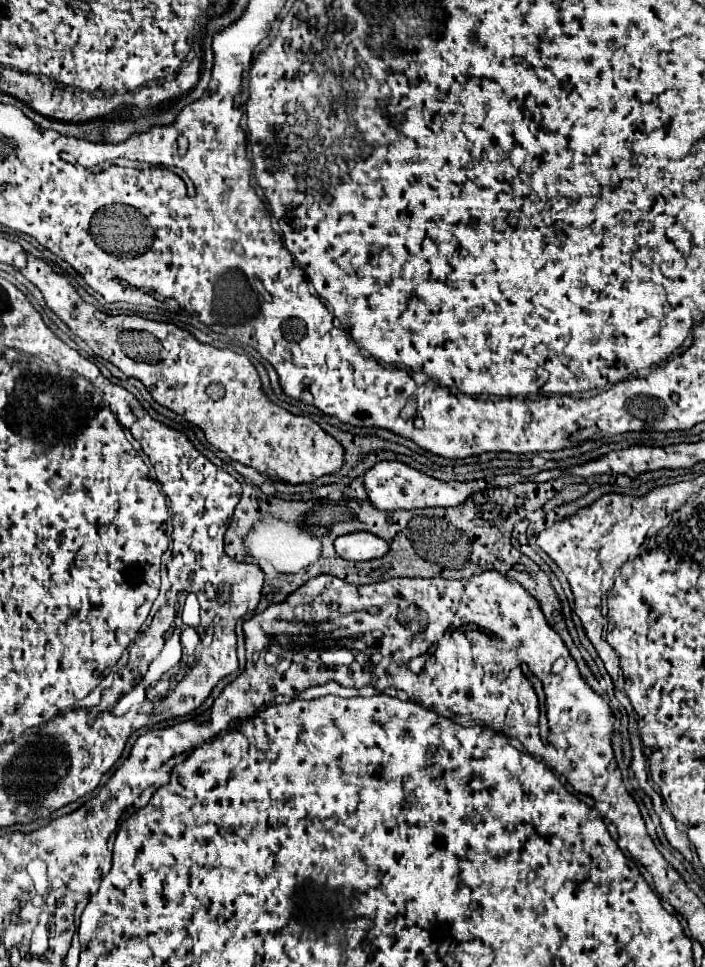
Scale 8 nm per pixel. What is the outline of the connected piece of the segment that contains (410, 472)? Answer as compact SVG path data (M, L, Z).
M378 462L372 470L364 474L366 492L370 502L380 510L414 510L414 508L436 508L436 506L460 506L476 492L488 490L488 488L508 488L514 484L514 476L496 476L488 480L476 480L476 482L440 482L434 480L402 462Z

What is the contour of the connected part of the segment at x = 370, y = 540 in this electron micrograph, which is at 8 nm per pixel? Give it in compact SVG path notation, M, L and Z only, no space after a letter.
M352 532L334 540L338 556L344 560L374 560L388 554L388 542L368 532Z

